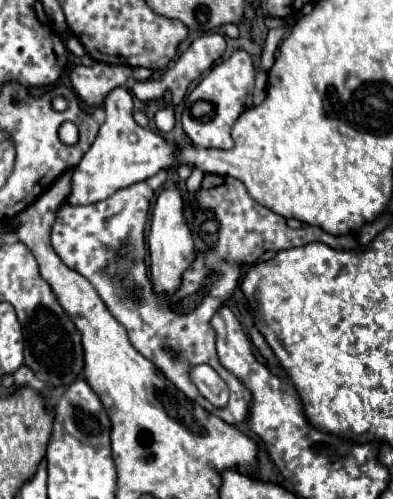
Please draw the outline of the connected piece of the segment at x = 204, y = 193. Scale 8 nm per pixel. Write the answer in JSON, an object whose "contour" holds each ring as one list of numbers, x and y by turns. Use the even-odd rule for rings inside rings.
{"contour":[[158,172,152,180,136,182,128,188,122,188,110,198,96,204,72,206,64,202,52,226,52,248,68,268,88,278,88,282,96,288,98,296,104,300,110,314,128,330,132,346,148,360,152,360,180,392,184,392,192,402,200,404,204,410,222,418,228,424,244,422,250,410,252,396,248,388,218,362,214,348,216,336,210,326,210,316,222,304,214,302,224,302,226,298,230,298,232,290,240,280,240,262,256,262,268,250,280,252,316,240,336,250,354,250,360,246,358,238,354,234,332,236,318,226,302,226,294,230,286,224,284,216,274,214,270,208,260,206,256,200,252,200,240,180,230,176,206,174,198,192,198,204,200,208,208,208,212,216,216,216,216,220,220,222,216,248,194,260,194,264,184,272,182,284,174,294,160,294,154,292,152,280,144,264,144,226,148,220,150,200,160,186,162,172],[122,248,126,248,126,252,122,252],[164,346,176,350,178,360,166,354],[194,364,210,364,228,384,230,402,226,408,216,410,208,400,198,394,196,386,188,376,188,370]]}

